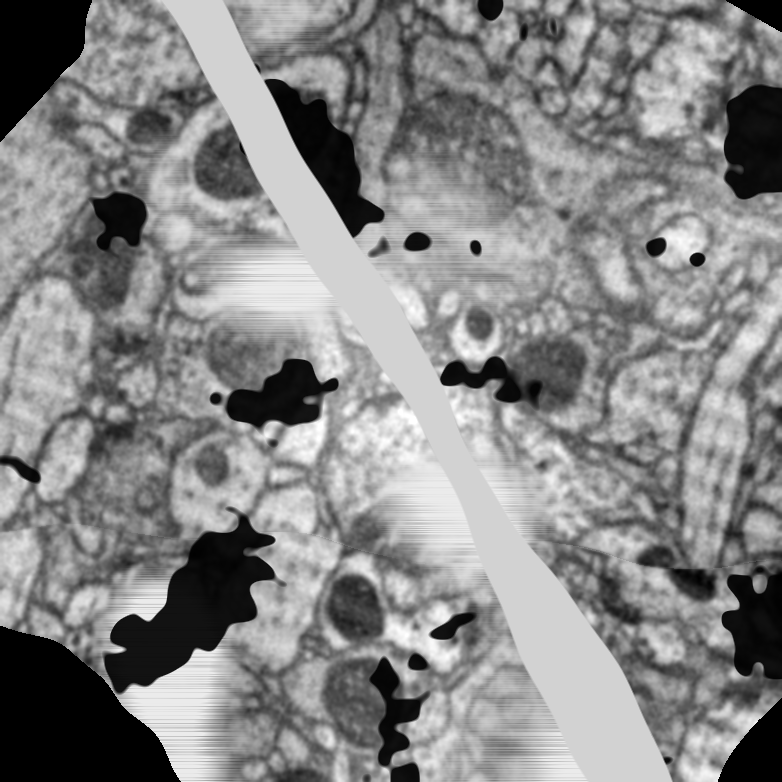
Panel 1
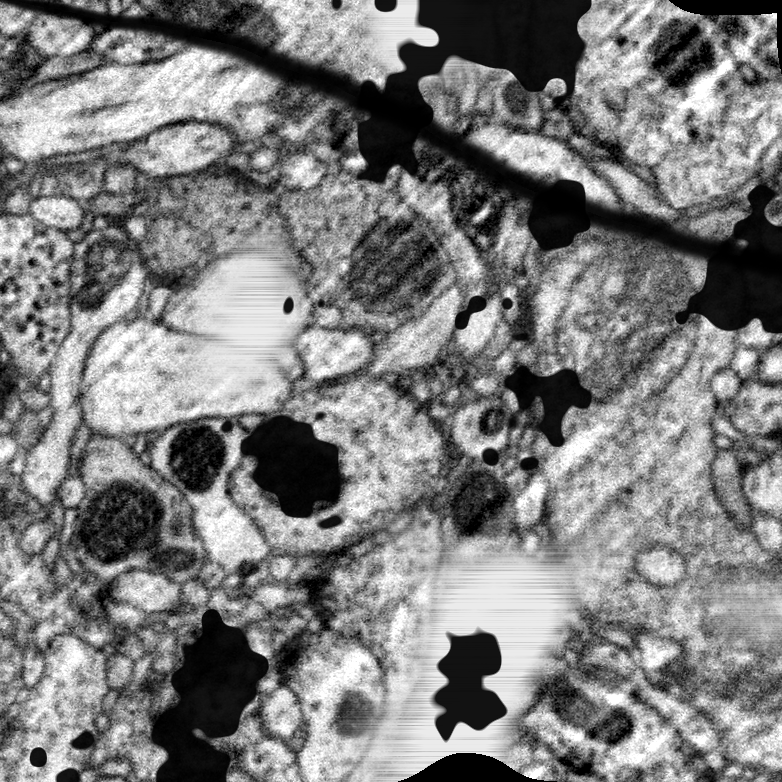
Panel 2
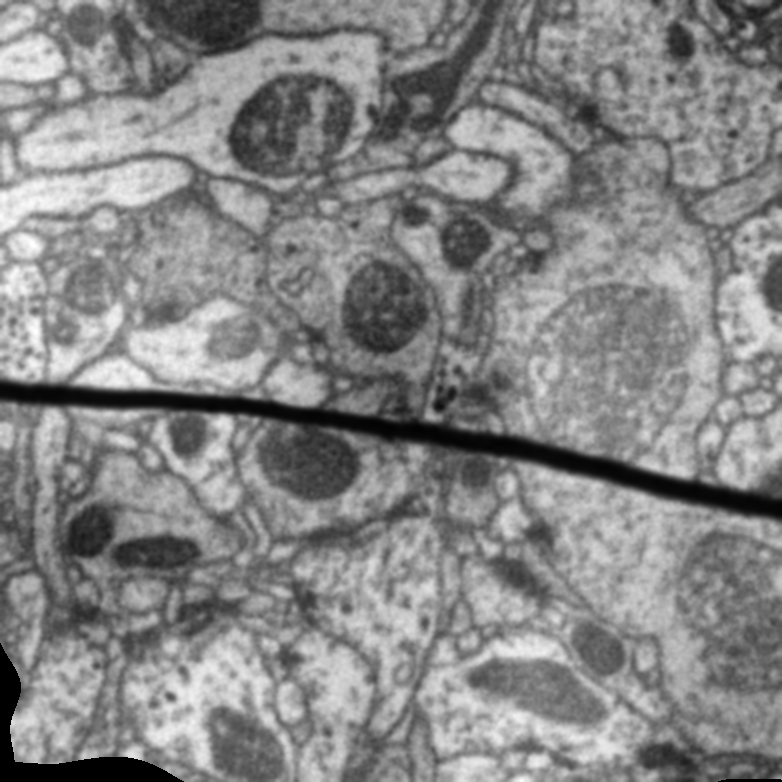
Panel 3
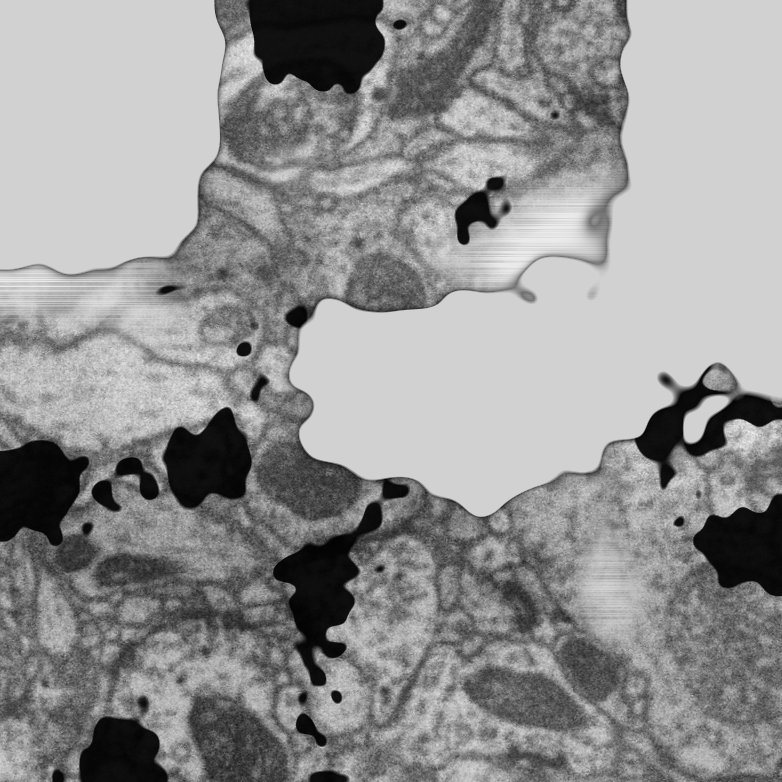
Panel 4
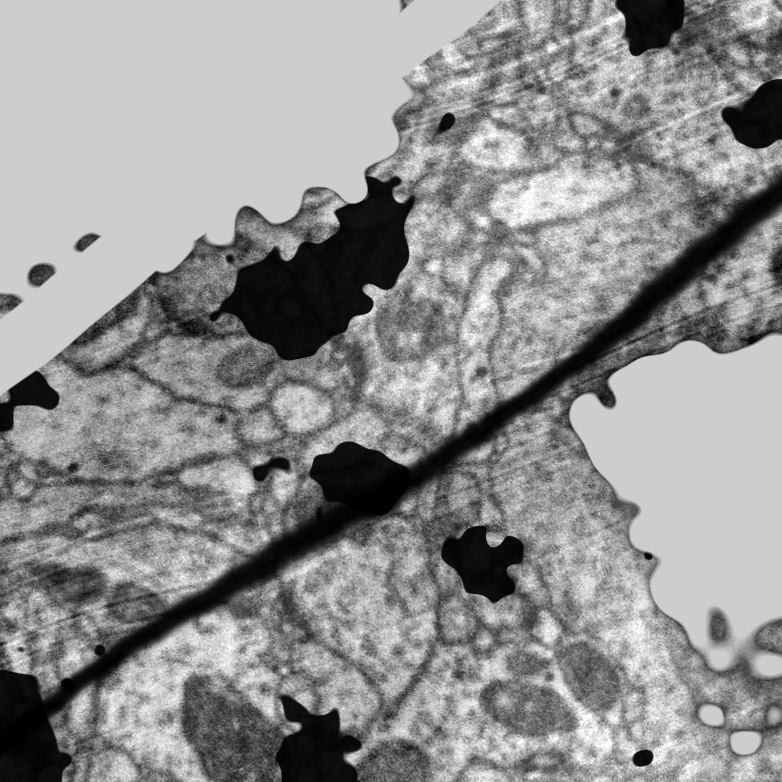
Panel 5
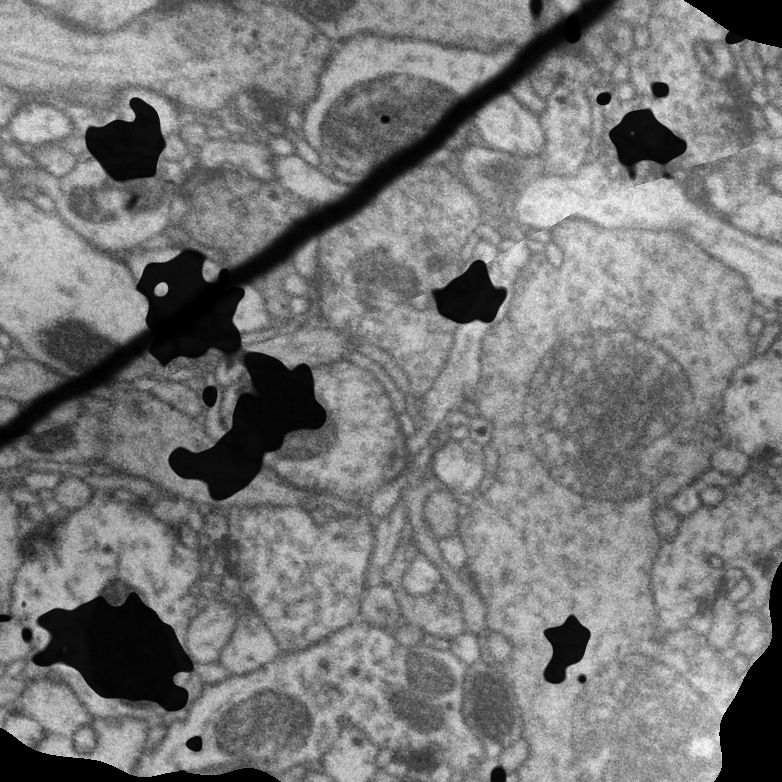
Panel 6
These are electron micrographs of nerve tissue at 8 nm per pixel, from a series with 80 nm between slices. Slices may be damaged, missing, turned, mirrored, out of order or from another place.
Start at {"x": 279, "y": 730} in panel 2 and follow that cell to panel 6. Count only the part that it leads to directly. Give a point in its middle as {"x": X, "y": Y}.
{"x": 208, "y": 635}

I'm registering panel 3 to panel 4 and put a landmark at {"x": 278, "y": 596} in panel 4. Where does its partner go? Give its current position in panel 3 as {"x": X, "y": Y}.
{"x": 280, "y": 582}

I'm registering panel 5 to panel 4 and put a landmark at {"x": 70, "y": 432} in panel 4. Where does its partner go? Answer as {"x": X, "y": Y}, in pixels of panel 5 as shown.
{"x": 95, "y": 461}

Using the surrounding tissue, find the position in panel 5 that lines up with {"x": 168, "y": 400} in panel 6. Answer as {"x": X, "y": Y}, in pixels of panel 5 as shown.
{"x": 231, "y": 543}

